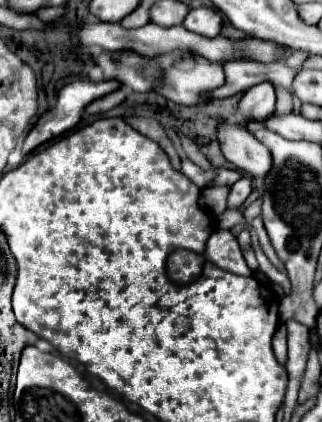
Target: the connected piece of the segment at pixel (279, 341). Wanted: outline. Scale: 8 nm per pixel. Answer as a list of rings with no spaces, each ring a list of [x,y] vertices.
[[[280,324],[274,338],[272,338],[272,346],[274,346],[274,354],[278,354],[278,362],[284,364],[286,362],[286,326]]]

